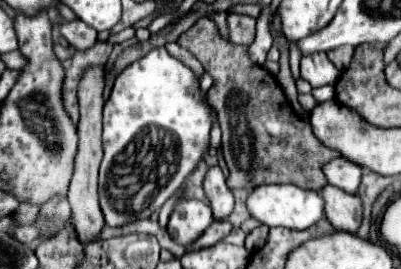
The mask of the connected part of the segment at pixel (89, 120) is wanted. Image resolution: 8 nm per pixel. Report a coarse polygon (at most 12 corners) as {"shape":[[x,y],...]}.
{"shape":[[104,67],[78,87],[78,153],[68,201],[82,245],[104,229],[98,205]]}

